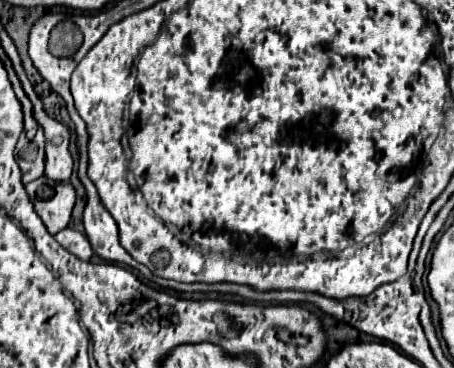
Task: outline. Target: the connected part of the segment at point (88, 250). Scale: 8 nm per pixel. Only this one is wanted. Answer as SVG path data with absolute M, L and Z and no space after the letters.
M64 228L62 232L58 232L56 236L56 242L62 244L66 250L70 250L72 254L76 254L80 260L90 260L94 256L94 250L88 242L88 238L72 228Z

